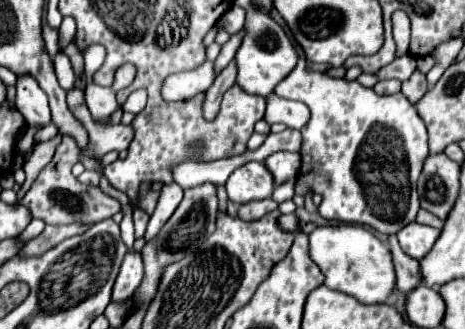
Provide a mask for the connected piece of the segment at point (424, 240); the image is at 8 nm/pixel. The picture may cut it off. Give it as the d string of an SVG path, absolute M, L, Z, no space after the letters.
M411 222L403 230L399 230L397 238L399 238L401 250L405 254L409 254L415 260L421 260L423 256L427 256L427 252L431 252L439 234L441 234L439 228L423 226L419 222Z

